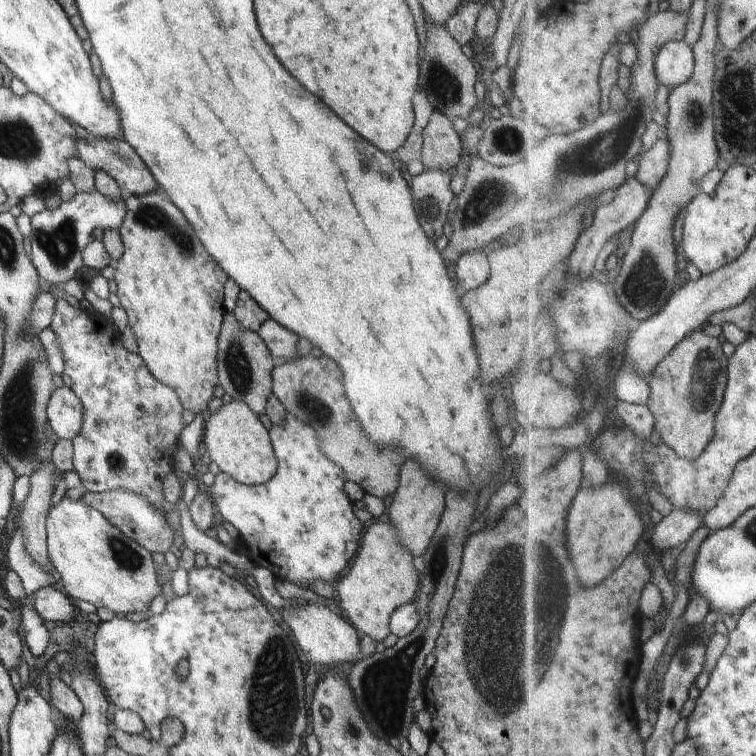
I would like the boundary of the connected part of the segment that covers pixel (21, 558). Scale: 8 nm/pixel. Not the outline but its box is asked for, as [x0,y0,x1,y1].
[8,526,58,596]

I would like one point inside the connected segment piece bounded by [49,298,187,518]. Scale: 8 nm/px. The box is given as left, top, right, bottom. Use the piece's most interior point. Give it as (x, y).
(131, 424)

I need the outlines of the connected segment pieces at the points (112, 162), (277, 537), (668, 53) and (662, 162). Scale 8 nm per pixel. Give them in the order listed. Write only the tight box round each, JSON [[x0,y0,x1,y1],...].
[[76,136,160,196],[208,412,363,589],[657,39,696,91],[636,130,672,192]]

